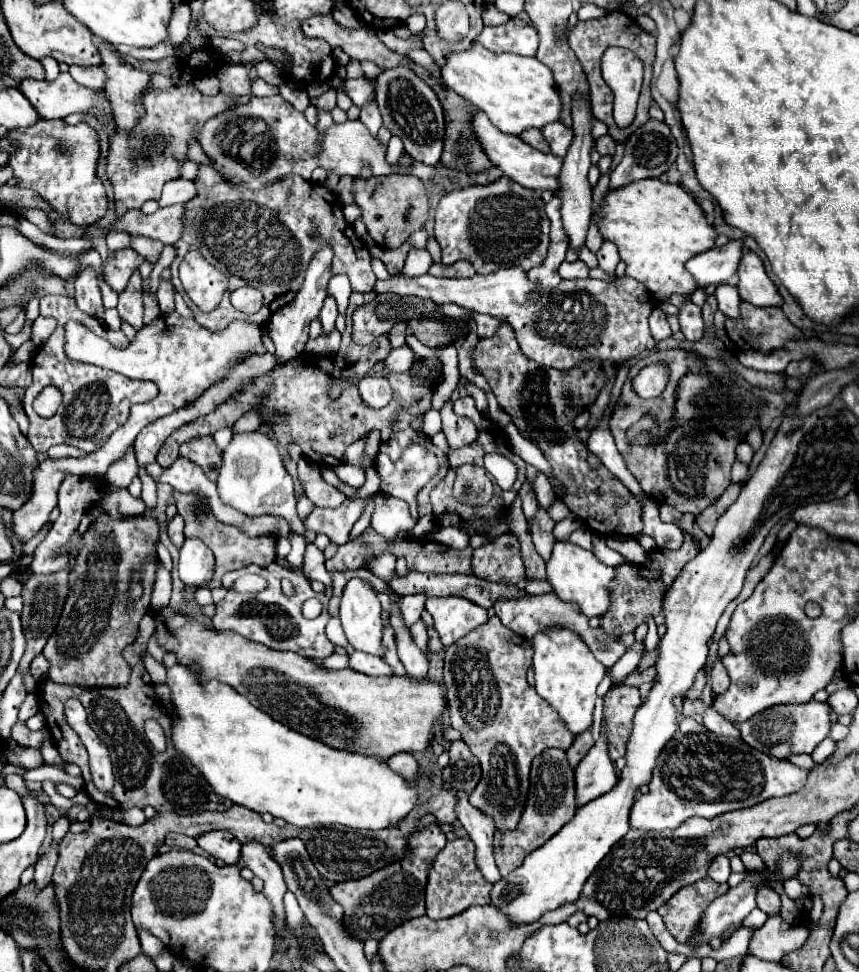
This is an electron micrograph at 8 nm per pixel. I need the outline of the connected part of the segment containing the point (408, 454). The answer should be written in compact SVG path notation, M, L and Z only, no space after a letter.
M411 445L399 461L391 461L385 453L379 453L375 457L375 469L381 477L379 491L407 501L411 517L417 519L417 491L437 473L437 457L425 445Z

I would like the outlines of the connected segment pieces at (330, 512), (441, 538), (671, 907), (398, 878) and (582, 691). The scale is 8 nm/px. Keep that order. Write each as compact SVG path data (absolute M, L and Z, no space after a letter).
M363 499L345 501L339 509L313 509L305 521L305 527L315 533L325 533L331 543L345 545L349 541L351 527L363 513Z
M443 527L437 535L433 535L429 539L445 543L445 545L451 545L451 547L457 547L457 549L469 547L469 535L461 527Z
M705 877L699 883L677 891L677 895L673 895L669 903L661 905L657 913L663 917L675 941L687 943L689 931L693 931L693 927L697 927L697 919L701 919L701 911L705 911L705 907L709 907L709 903L727 889L727 883L715 883L713 879Z
M427 827L409 837L409 855L401 863L387 865L381 871L375 871L369 877L359 881L345 881L333 885L331 897L343 907L345 925L353 935L365 939L383 939L397 925L425 915L425 887L429 867L437 853L445 847L445 833L439 827Z
M549 629L533 637L533 669L535 669L535 691L541 699L545 699L559 715L565 727L579 735L585 729L591 727L593 721L593 707L595 707L595 691L601 683L603 675L607 673L605 667L597 659L593 659L593 653L577 633L567 629Z

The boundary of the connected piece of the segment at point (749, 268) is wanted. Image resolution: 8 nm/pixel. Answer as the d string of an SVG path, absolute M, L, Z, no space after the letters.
M747 251L739 265L739 295L743 301L755 307L781 307L783 297L779 295L773 281L767 277L763 261L753 253Z

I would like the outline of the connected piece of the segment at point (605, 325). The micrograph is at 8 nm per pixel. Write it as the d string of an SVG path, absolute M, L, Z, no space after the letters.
M505 267L489 275L473 275L469 279L437 279L421 275L415 279L393 275L389 281L377 281L373 291L393 295L413 295L431 299L433 303L455 303L475 313L485 313L509 323L517 335L521 351L545 365L559 371L569 371L581 361L599 361L621 365L627 359L641 357L645 351L655 349L657 341L649 331L649 315L653 311L653 297L641 283L629 277L617 277L615 283L599 279L563 279L559 287L541 293L541 285L533 283L521 267Z

